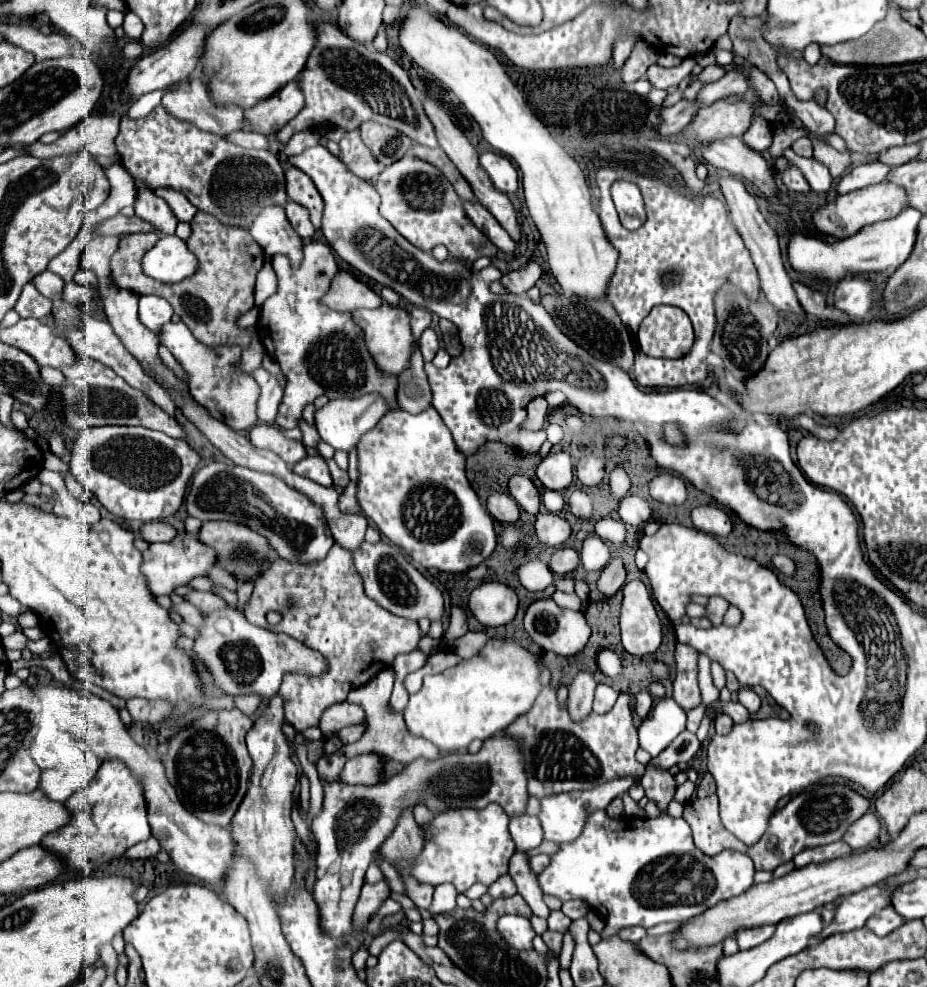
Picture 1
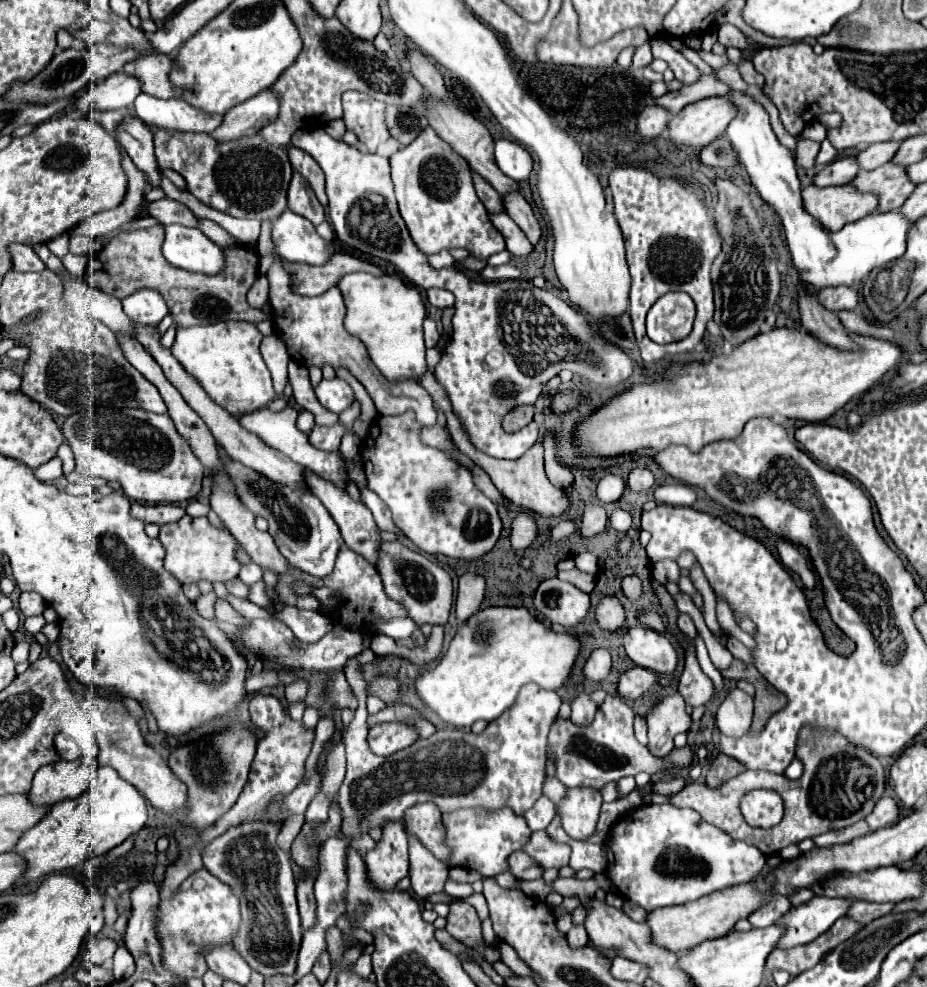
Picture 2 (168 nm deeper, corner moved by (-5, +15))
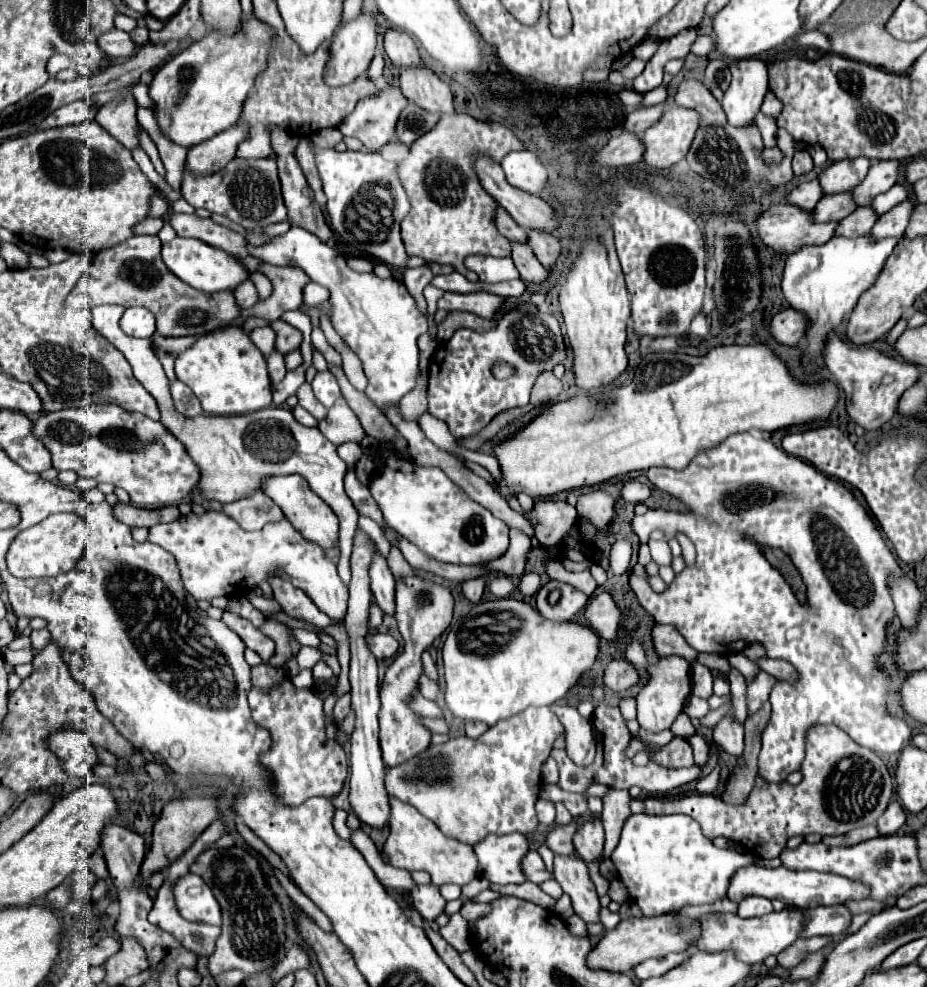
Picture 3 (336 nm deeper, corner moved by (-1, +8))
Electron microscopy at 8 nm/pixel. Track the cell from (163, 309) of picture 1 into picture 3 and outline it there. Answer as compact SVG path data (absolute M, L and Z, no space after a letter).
M144 307L126 309L120 319L120 327L124 333L128 333L132 337L146 337L146 339L152 337L156 331L154 315Z

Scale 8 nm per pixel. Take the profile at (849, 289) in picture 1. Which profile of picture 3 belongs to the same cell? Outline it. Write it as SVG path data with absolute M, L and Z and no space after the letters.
M784 309L772 317L770 333L776 343L786 345L786 347L794 347L794 345L798 345L798 341L806 333L806 319L798 311Z

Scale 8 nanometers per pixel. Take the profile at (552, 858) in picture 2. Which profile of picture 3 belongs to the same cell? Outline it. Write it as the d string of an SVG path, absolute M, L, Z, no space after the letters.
M570 823L570 825L562 825L558 829L552 829L548 833L548 839L546 839L546 845L558 853L558 855L570 855L574 851L574 843L572 843L572 837L576 833L578 825L576 823Z

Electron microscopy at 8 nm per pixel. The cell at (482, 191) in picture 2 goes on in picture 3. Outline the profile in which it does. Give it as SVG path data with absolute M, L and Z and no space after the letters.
M498 209L498 215L496 215L496 225L500 229L502 235L506 235L510 241L514 243L528 243L528 235L526 235L526 229L520 227L510 215L506 209Z

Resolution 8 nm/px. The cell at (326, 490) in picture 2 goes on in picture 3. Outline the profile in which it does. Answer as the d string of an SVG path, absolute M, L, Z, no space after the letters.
M380 553L374 555L372 567L370 567L370 581L372 581L372 593L374 593L374 599L376 599L378 607L386 615L394 615L394 609L396 609L396 603L394 603L396 583L394 583L394 577L392 577L388 565L386 565L386 559Z

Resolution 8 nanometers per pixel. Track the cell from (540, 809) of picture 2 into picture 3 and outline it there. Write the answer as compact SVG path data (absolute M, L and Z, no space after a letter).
M538 799L536 803L536 813L538 813L538 819L542 825L552 825L554 823L554 817L556 817L556 811L554 811L554 803L548 801L548 799Z

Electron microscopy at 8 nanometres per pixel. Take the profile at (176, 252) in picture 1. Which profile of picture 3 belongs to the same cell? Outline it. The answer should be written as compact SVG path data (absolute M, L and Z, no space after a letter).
M176 237L174 241L162 247L162 259L176 277L180 277L184 283L204 293L218 293L218 291L228 291L228 289L234 291L240 283L244 283L250 277L250 273L244 269L244 265L238 259L234 259L226 251L220 251L200 239Z

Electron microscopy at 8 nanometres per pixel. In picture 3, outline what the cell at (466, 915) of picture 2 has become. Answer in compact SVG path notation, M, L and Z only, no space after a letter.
M466 901L464 907L460 909L460 913L462 913L462 917L466 921L470 921L470 919L478 919L480 915L488 915L490 909L492 907L488 903L472 903L472 901Z

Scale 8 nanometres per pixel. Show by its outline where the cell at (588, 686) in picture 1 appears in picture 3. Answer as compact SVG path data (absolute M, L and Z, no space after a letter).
M550 705L550 709L556 713L560 723L566 729L566 753L578 767L588 767L594 761L596 753L596 737L594 727L588 719L580 717L580 713L574 707L560 707Z

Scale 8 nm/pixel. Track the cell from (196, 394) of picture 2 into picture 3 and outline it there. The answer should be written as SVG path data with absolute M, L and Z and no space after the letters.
M286 475L286 477L276 477L276 479L268 479L268 483L264 485L264 493L278 503L278 507L284 511L286 519L294 525L294 529L298 533L302 533L302 537L306 541L312 541L316 545L320 545L322 549L332 549L338 545L338 517L336 513L308 487L306 479L300 475Z

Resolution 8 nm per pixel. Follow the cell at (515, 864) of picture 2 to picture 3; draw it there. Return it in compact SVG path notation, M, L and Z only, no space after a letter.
M530 851L530 853L524 857L522 867L524 867L526 879L532 881L532 883L544 883L544 881L548 881L548 879L552 877L550 871L546 869L542 857L540 857L536 851Z

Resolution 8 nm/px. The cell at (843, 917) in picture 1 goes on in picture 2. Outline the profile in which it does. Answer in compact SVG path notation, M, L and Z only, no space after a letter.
M816 896L808 904L792 908L784 920L776 924L788 924L788 932L784 932L784 940L780 948L792 948L798 944L808 944L818 938L824 930L828 930L838 918L846 916L852 906L852 898L828 898Z

